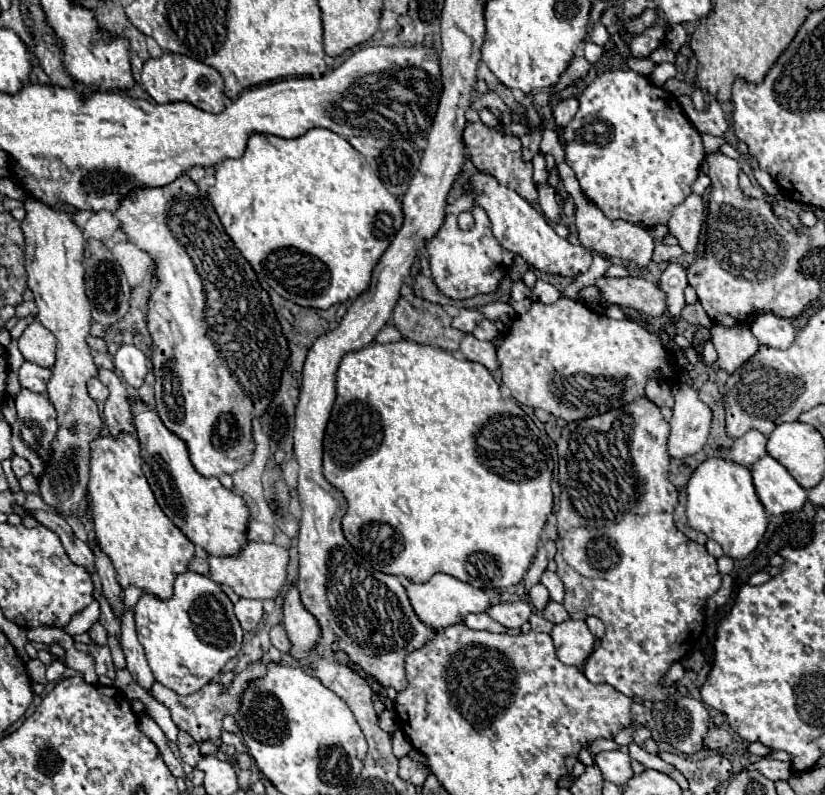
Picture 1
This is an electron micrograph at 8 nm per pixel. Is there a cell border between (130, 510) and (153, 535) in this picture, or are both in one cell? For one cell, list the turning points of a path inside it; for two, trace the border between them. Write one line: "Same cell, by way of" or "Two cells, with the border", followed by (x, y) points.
Same cell, by way of (147, 529)

